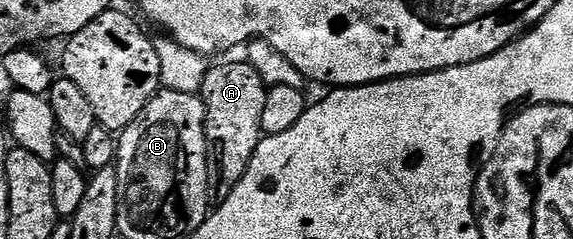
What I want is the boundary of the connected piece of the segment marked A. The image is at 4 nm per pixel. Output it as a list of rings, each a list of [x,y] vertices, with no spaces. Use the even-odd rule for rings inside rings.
[[[246,59],[230,61],[227,65],[211,64],[200,90],[206,104],[206,158],[208,159],[208,187],[210,200],[225,203],[234,188],[242,184],[244,171],[250,169],[252,155],[264,136],[262,116],[268,86],[260,72]]]

